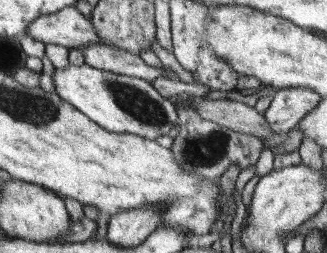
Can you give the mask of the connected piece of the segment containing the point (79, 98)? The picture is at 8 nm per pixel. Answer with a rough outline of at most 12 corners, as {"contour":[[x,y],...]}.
{"contour":[[55,68],[55,94],[105,132],[169,136],[177,108],[141,78]]}

